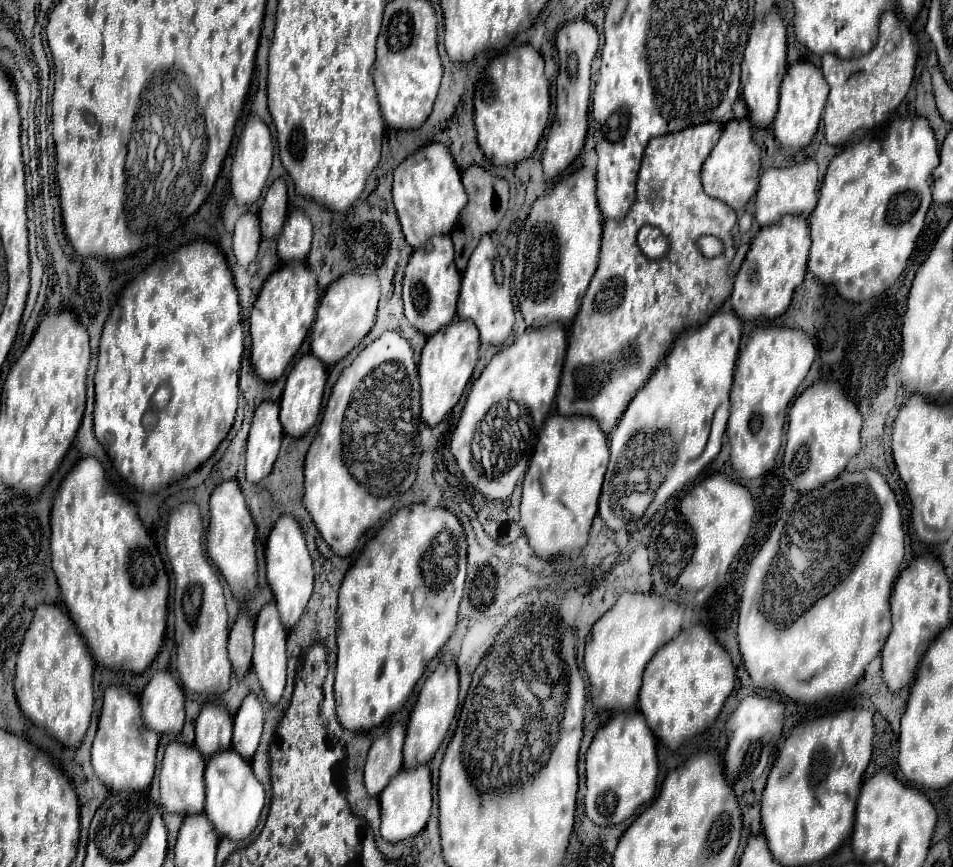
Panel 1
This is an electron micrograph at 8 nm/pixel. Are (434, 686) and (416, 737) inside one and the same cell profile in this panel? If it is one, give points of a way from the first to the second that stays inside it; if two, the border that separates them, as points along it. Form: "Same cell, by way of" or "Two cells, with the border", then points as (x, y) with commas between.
Same cell, by way of (414, 737)

